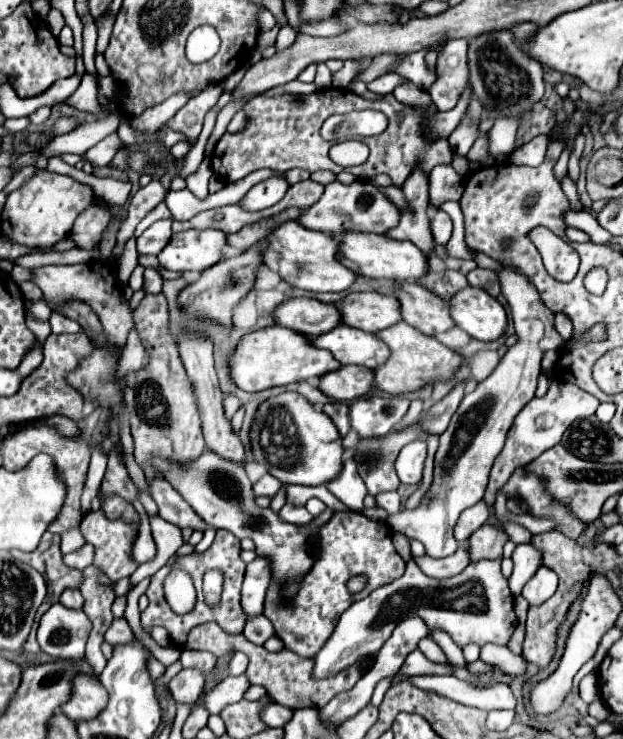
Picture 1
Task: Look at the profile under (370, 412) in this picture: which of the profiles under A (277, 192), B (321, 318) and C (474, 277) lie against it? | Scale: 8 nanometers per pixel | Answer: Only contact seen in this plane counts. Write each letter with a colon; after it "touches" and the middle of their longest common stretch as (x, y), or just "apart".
A: apart
B: apart
C: apart

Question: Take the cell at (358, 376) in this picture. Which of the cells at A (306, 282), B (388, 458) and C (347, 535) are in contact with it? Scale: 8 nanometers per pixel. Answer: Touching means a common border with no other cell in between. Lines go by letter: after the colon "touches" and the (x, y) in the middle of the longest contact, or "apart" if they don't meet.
A: apart
B: apart
C: apart

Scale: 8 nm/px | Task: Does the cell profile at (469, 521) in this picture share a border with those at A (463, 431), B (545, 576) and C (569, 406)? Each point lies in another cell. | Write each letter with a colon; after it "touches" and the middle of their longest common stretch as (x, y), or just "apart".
A: touches (458, 519)
B: apart
C: touches (487, 509)

